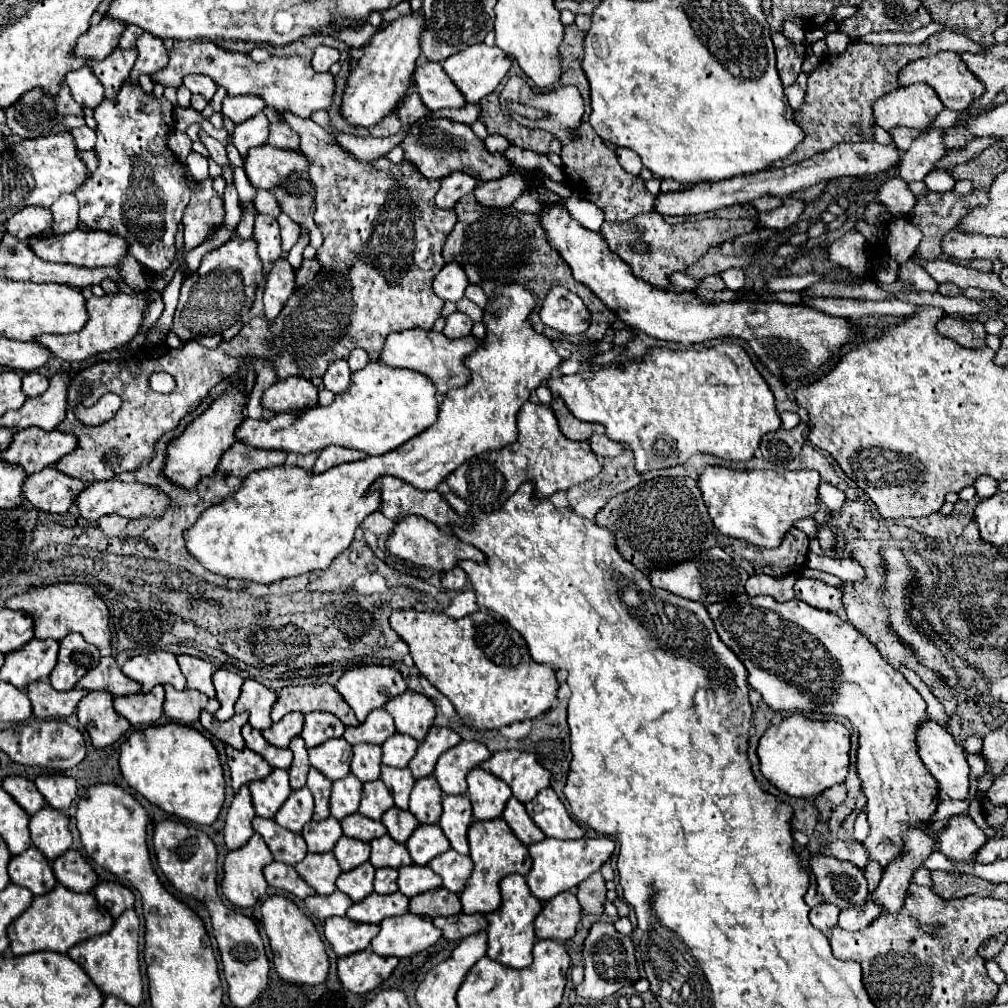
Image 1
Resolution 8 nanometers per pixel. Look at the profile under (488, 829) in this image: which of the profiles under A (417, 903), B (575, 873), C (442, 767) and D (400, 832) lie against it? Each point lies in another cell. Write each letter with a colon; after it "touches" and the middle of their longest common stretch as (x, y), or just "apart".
A: touches (460, 902)
B: touches (531, 861)
C: apart
D: apart

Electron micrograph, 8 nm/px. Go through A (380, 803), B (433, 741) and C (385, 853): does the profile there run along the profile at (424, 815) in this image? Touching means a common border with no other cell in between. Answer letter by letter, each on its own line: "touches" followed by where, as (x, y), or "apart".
A: apart
B: touches (423, 777)
C: apart

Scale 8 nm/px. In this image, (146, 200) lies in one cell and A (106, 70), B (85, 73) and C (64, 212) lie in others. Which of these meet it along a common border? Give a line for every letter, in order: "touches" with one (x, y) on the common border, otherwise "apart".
A: touches (118, 93)
B: touches (99, 103)
C: touches (78, 205)

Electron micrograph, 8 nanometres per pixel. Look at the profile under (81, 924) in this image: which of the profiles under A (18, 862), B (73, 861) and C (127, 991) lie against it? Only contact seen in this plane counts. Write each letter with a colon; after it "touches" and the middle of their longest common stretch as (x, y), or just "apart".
A: touches (47, 892)
B: touches (71, 890)
C: touches (90, 937)

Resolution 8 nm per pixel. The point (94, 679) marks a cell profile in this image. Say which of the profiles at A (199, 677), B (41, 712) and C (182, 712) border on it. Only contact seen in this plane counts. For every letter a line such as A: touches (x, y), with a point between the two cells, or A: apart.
A: apart
B: touches (82, 688)
C: apart

